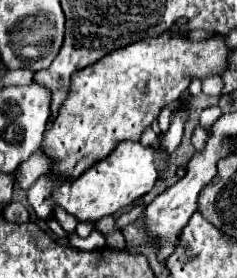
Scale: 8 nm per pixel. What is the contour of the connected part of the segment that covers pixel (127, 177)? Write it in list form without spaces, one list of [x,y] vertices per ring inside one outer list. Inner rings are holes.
[[[124,140],[106,158],[98,160],[88,170],[84,170],[82,176],[72,180],[72,178],[44,174],[26,190],[26,194],[28,194],[30,206],[34,208],[37,218],[40,220],[47,220],[52,216],[52,210],[56,206],[62,206],[66,212],[74,214],[80,222],[84,222],[84,220],[98,222],[102,216],[114,214],[114,212],[130,206],[134,200],[138,200],[146,192],[150,192],[156,180],[158,180],[158,172],[154,166],[152,150],[142,146],[140,142]],[[76,180],[78,182],[82,180],[80,188],[78,188]]]

